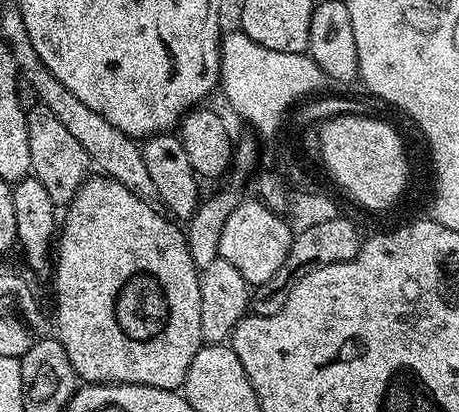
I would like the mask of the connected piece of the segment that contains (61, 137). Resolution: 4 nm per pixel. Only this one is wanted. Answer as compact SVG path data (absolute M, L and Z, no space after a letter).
M37 103L34 109L26 112L27 140L31 143L32 176L43 183L47 195L51 195L51 203L55 207L68 206L69 200L79 191L85 178L90 176L91 162L87 151L79 145L79 140L67 131L66 127L55 117L47 106Z

